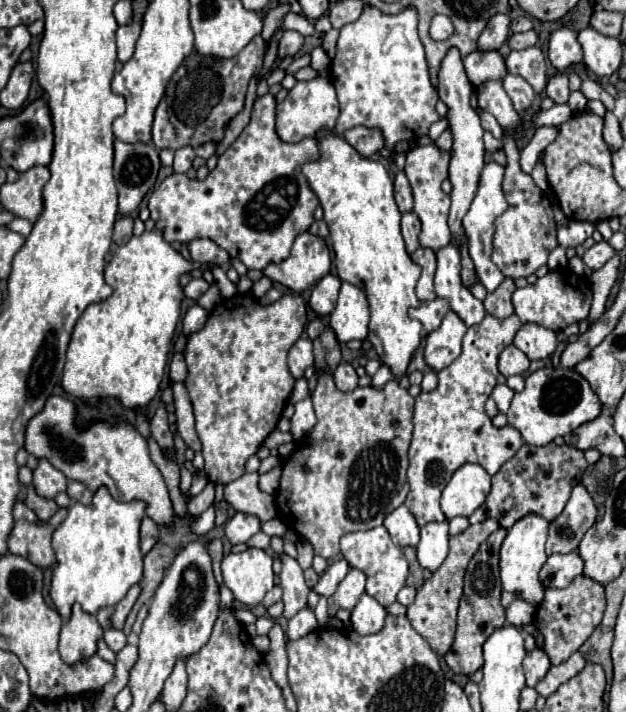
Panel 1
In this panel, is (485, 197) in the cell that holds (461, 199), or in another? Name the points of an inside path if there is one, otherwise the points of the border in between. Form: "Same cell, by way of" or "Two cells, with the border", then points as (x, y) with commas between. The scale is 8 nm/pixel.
Two cells, with the border (477, 278), (476, 273), (473, 271), (472, 259), (469, 259), (468, 245), (465, 243), (464, 229), (461, 227), (461, 221), (472, 205), (485, 163)

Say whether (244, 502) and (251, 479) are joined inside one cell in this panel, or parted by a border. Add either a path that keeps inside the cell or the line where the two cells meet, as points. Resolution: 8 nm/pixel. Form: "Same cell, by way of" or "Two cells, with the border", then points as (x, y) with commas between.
Same cell, by way of (245, 502)

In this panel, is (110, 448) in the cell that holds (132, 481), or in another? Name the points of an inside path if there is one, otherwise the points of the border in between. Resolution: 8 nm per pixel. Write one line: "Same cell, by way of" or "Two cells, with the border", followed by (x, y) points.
Same cell, by way of (129, 483)

